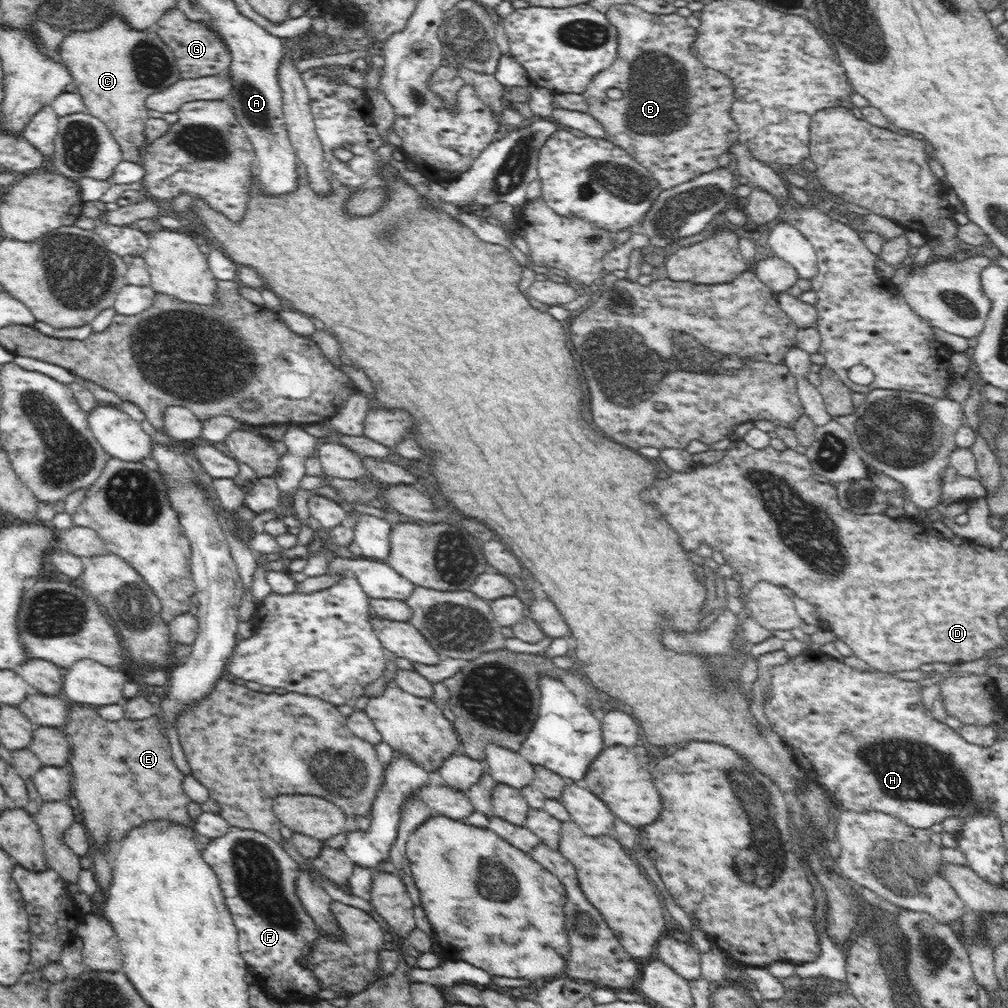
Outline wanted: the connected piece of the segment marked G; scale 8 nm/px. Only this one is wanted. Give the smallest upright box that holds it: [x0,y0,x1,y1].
[155,8,231,78]

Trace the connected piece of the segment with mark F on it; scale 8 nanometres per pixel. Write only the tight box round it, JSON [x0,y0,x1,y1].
[201,827,324,998]

